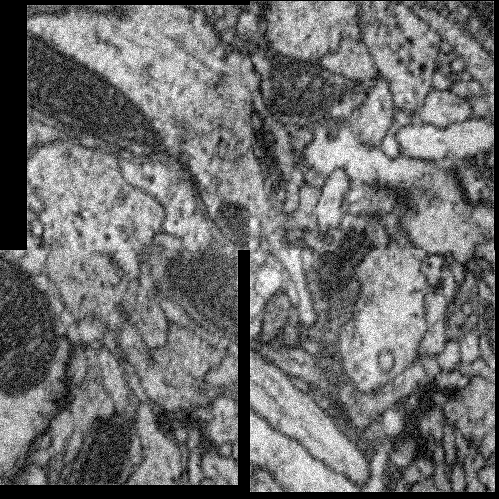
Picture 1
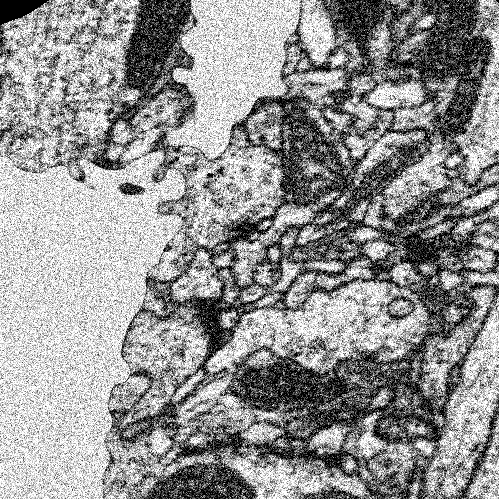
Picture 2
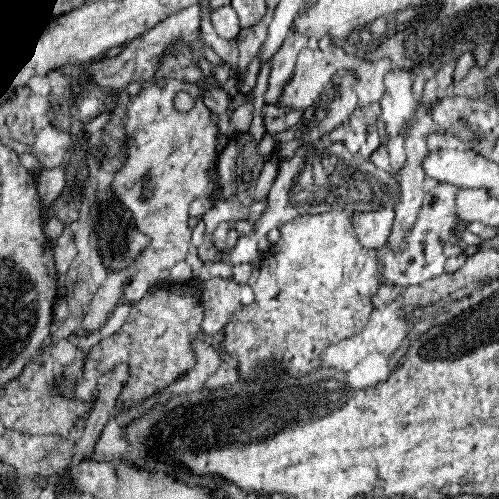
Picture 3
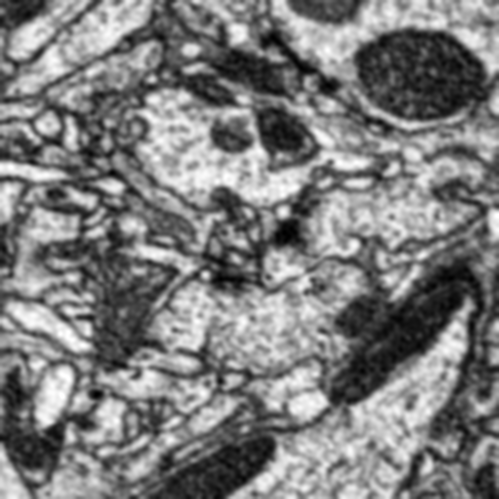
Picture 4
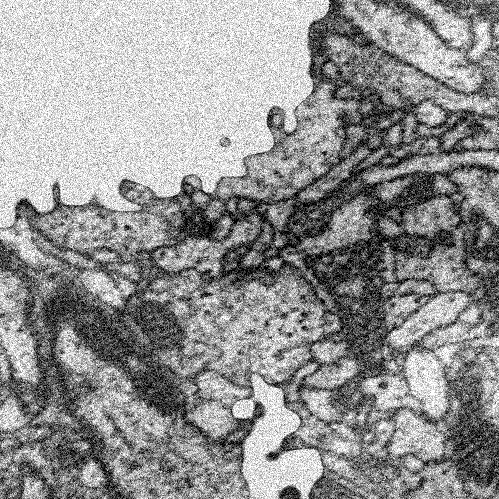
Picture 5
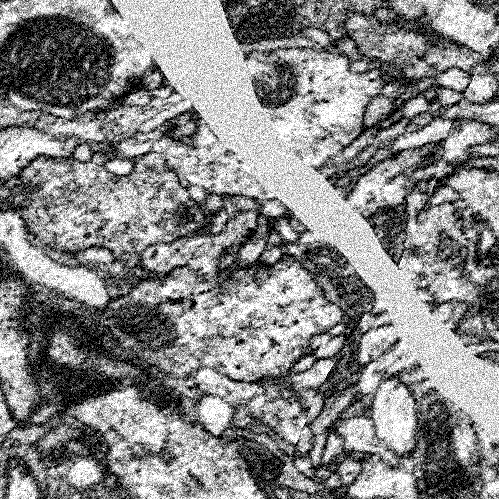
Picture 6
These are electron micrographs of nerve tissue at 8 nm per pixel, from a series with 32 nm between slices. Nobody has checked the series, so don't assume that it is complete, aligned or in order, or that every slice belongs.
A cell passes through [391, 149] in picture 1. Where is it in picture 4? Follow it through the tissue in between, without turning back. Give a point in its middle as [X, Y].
[37, 364]

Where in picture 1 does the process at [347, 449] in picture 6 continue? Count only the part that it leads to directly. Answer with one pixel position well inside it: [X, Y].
[404, 47]

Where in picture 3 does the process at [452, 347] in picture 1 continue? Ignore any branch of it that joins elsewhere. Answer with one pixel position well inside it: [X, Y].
[242, 118]

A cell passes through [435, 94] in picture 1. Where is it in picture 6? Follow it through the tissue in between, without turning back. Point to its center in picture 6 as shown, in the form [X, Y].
[376, 481]

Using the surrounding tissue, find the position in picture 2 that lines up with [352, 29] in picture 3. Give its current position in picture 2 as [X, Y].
[463, 133]

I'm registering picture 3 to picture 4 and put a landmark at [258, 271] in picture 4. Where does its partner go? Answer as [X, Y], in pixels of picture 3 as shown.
[244, 278]

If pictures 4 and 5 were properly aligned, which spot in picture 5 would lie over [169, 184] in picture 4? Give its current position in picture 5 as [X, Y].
[311, 173]

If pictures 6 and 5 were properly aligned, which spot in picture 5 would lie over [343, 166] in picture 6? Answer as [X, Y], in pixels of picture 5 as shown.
[318, 199]

